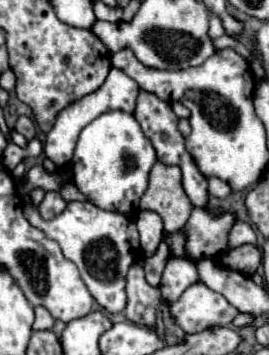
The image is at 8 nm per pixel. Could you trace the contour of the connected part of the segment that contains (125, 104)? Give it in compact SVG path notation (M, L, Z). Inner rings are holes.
M110 67L110 73L106 77L106 81L102 83L102 87L98 87L98 91L92 91L90 95L84 95L82 99L78 99L78 103L70 103L70 107L62 109L58 113L58 119L52 127L52 131L48 133L48 147L44 143L44 155L48 155L56 167L68 167L70 165L70 159L74 155L74 147L78 143L78 135L80 131L90 123L94 121L98 115L106 113L106 111L126 111L126 113L132 113L134 107L136 107L136 99L138 99L138 93L140 93L140 87L134 79L130 79L124 71L118 71L116 67Z

